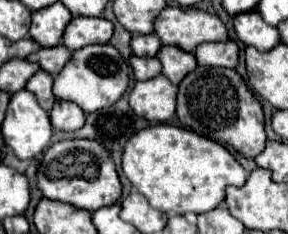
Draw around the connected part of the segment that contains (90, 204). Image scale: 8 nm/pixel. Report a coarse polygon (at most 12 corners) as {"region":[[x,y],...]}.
{"region":[[61,140],[43,156],[45,198],[95,212],[123,192],[111,152]]}

